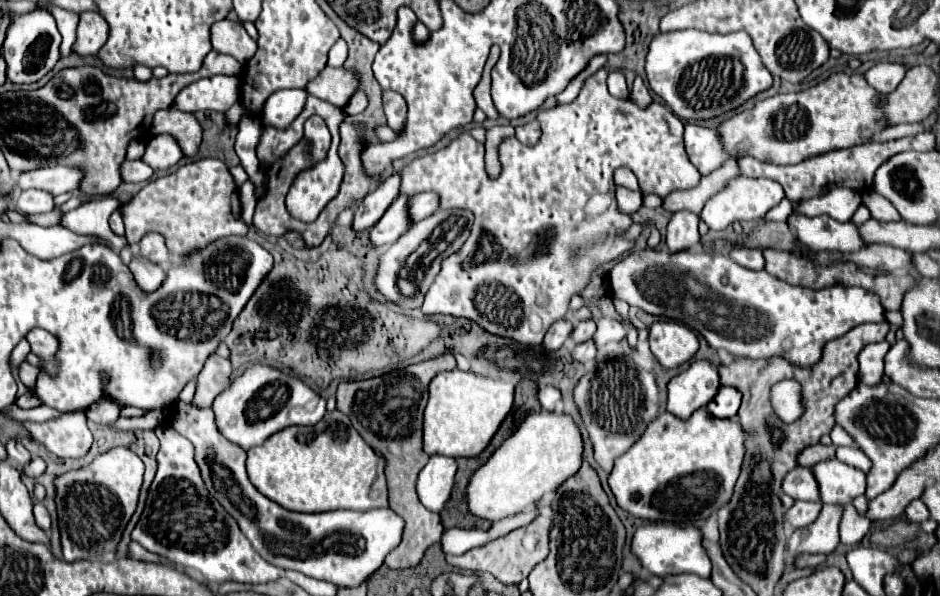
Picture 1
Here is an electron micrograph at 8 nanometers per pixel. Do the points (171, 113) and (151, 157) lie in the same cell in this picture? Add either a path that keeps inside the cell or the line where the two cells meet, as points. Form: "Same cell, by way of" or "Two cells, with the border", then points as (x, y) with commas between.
Two cells, with the border (152, 135), (169, 134), (170, 136), (173, 136), (176, 139), (176, 142), (178, 143), (180, 150), (182, 150), (183, 156)

